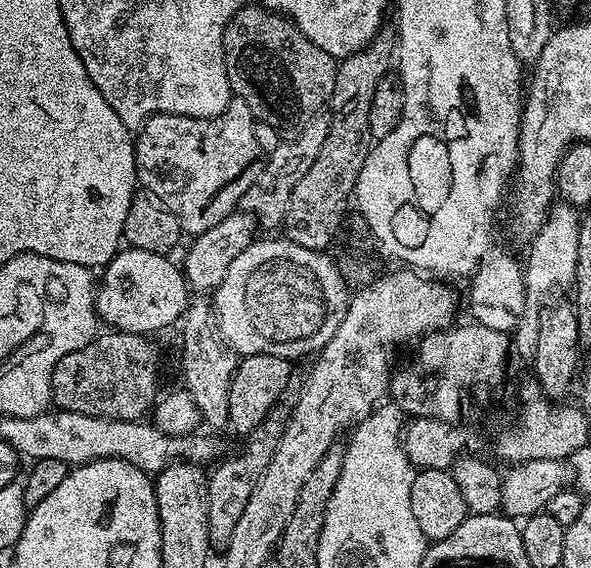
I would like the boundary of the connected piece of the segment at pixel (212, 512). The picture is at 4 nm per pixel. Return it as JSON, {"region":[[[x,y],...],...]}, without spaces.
{"region":[[[280,402],[267,411],[265,418],[242,441],[243,449],[228,460],[220,459],[214,465],[216,468],[210,469],[207,482],[207,513],[212,545],[226,546],[231,541],[233,526],[237,526],[241,514],[245,514],[245,502],[249,502],[249,494],[253,494],[257,482],[265,474],[277,450],[279,438],[285,434],[285,426],[291,417],[291,408],[285,405],[286,403]]]}

